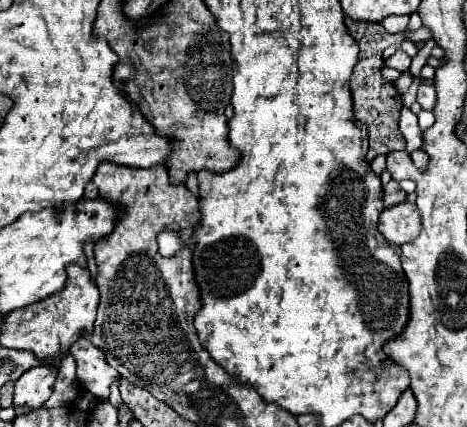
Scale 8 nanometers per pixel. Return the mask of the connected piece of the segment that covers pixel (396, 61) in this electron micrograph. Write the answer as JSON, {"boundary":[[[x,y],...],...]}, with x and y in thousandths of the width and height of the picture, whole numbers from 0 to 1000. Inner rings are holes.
{"boundary":[[[848,119],[839,133],[822,138],[822,152],[827,152],[827,157],[844,157],[844,162],[852,162],[852,166],[861,166],[861,171],[878,162],[878,148],[882,148],[882,138],[878,138],[865,119]]]}

